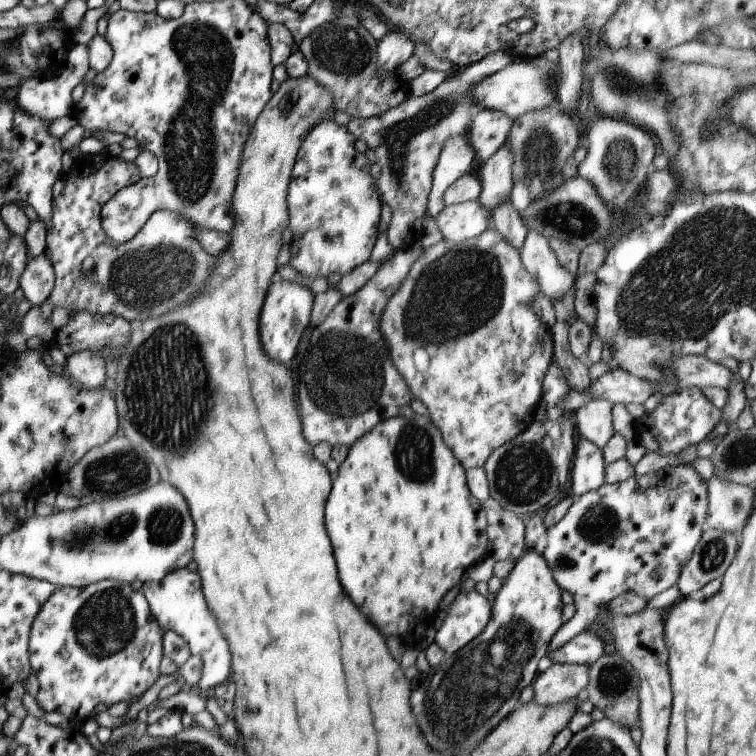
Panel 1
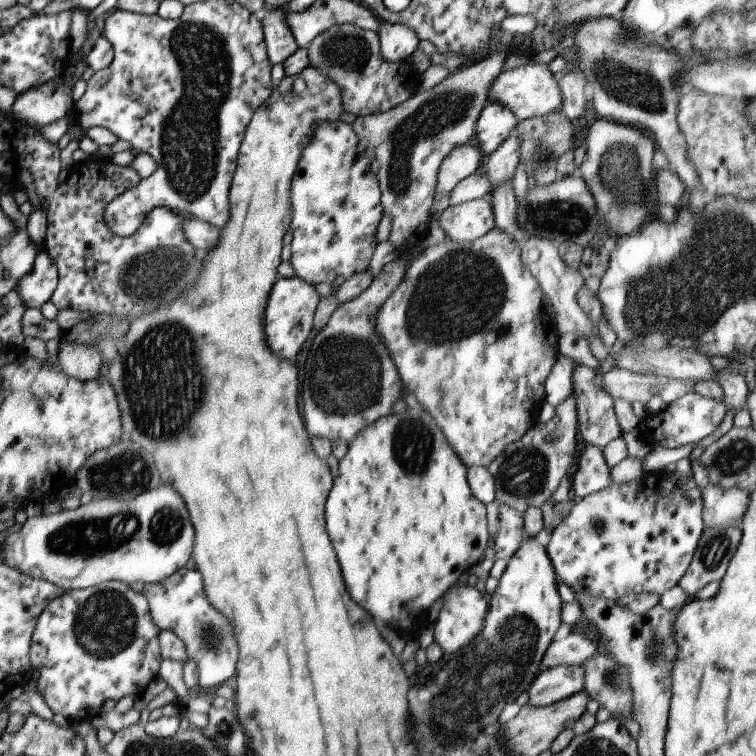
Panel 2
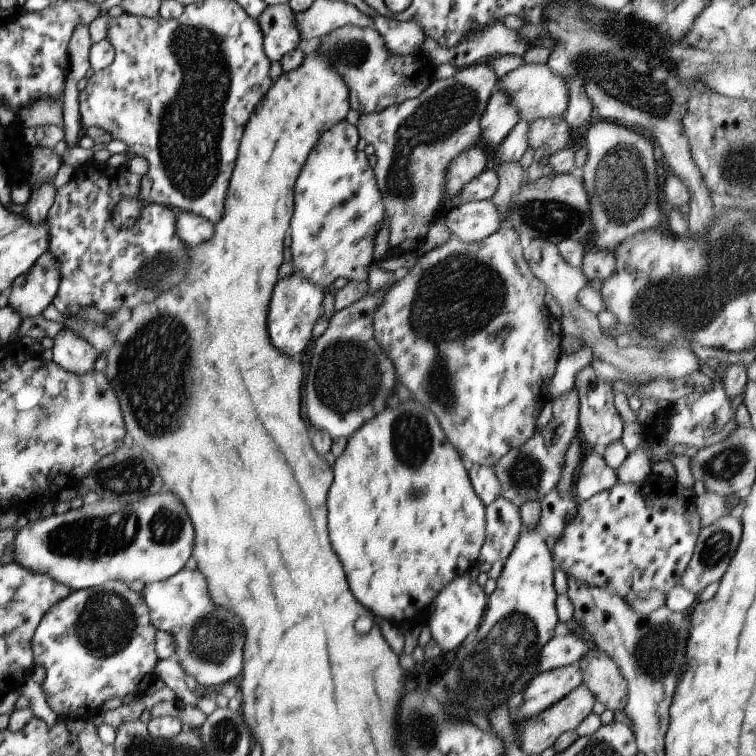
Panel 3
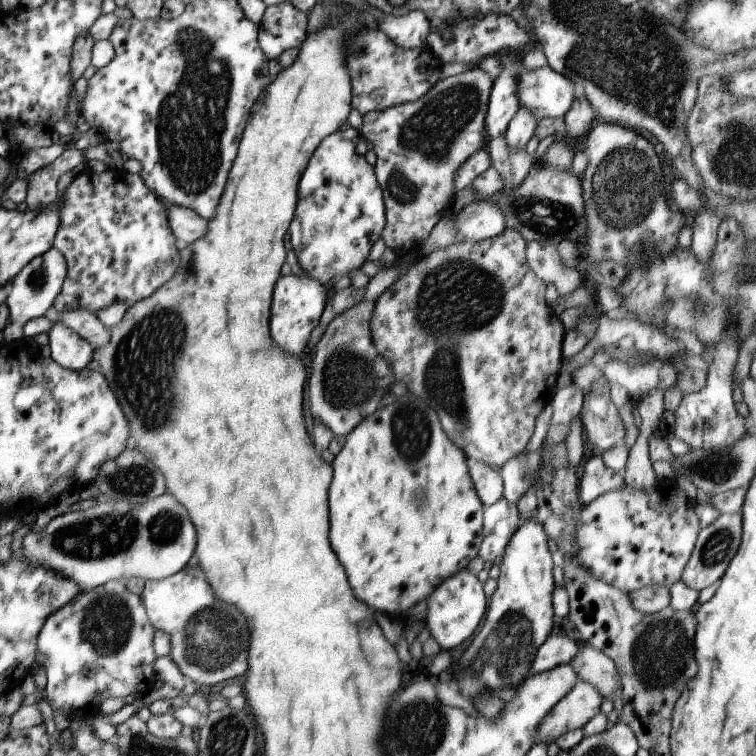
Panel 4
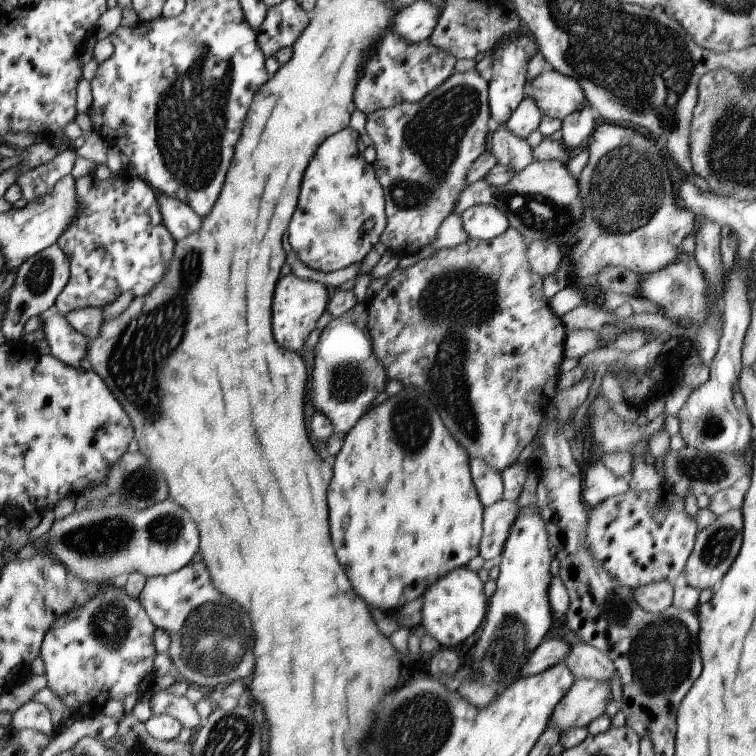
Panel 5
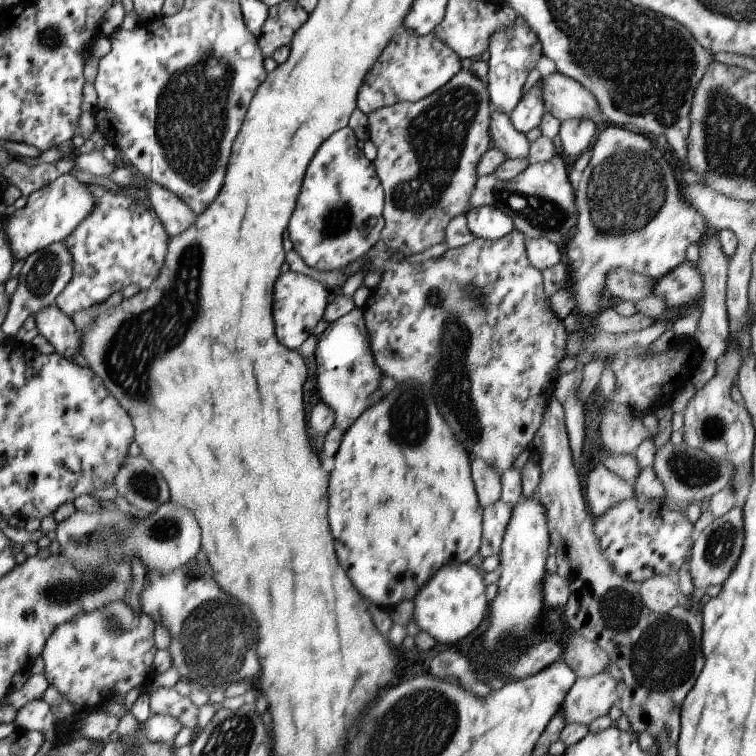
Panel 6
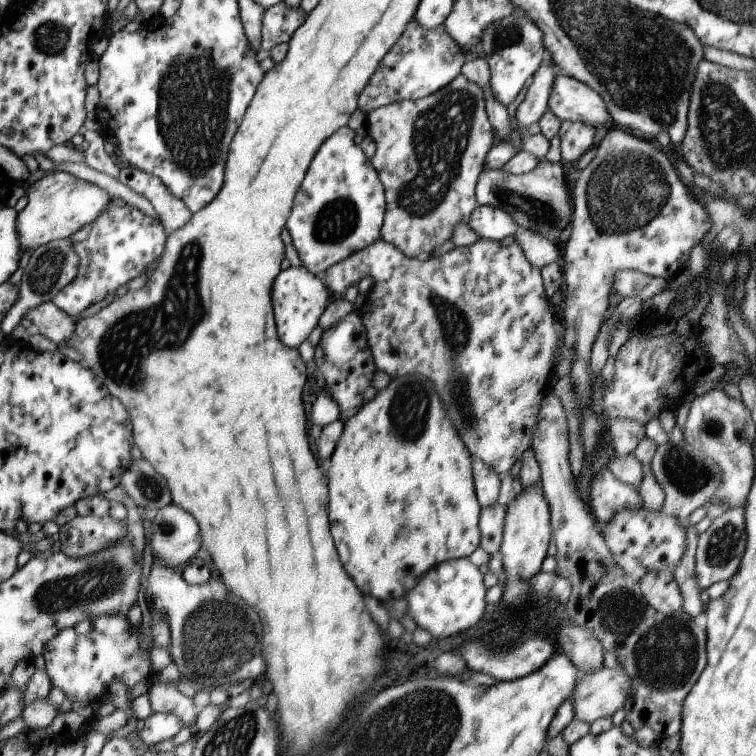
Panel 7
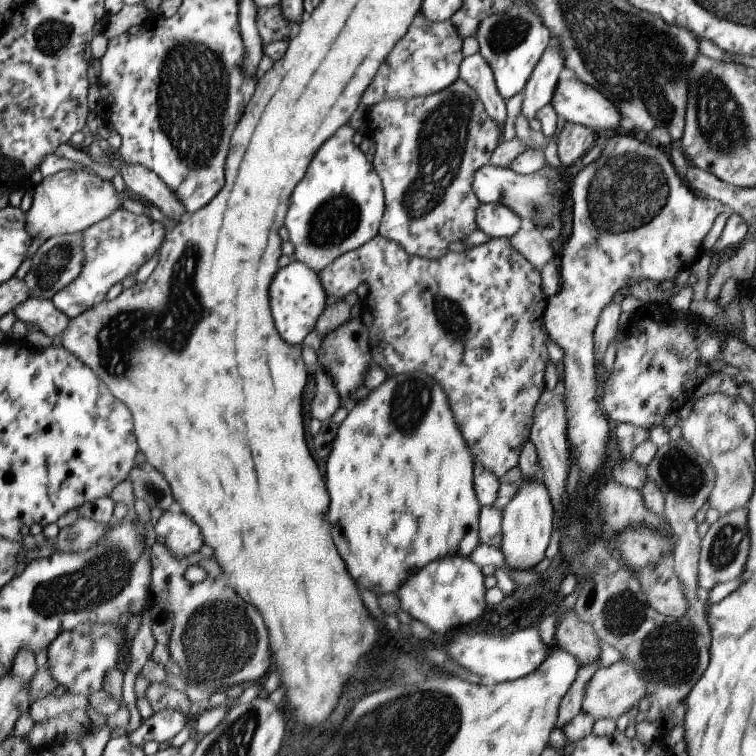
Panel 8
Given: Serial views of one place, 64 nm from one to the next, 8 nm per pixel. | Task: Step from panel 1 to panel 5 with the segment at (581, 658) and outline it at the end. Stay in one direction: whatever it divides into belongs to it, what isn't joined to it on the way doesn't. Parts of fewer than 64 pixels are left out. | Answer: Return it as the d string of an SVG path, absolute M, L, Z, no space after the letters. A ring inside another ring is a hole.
M543 638L543 642L533 650L531 658L525 662L525 666L519 672L519 678L537 676L555 664L563 664L565 658L571 652L571 644L559 638Z

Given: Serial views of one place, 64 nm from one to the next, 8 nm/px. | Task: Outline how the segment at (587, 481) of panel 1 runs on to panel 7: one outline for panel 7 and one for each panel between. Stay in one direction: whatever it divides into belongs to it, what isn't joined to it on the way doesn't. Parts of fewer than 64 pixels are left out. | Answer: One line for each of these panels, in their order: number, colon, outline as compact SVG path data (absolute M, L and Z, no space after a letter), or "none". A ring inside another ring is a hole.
2: M585 444L575 466L577 470L571 474L571 490L575 496L573 502L579 502L593 492L601 492L613 482L603 452L593 444Z
3: M601 450L589 452L577 468L579 468L577 478L573 478L577 504L581 504L581 502L589 500L591 496L595 496L597 492L609 490L617 484L617 474L615 474L615 470L611 470L605 464Z
4: M591 456L585 462L581 480L577 484L579 502L581 502L581 506L591 504L593 500L597 500L597 496L613 492L613 490L617 490L621 486L625 486L623 484L623 474L617 474L615 470L607 468L603 464L601 456Z
5: M593 462L583 474L581 498L585 506L591 510L603 500L611 496L621 496L629 488L629 482L617 474L613 474L603 462Z
6: M597 464L595 470L587 474L585 480L585 502L593 518L603 516L609 512L611 506L619 504L621 500L633 498L635 488L633 482L627 482L613 472L609 472L603 464Z
7: M601 468L599 474L595 474L595 480L591 480L591 516L601 526L605 526L611 516L623 508L639 508L639 500L637 488L617 480L609 468Z

